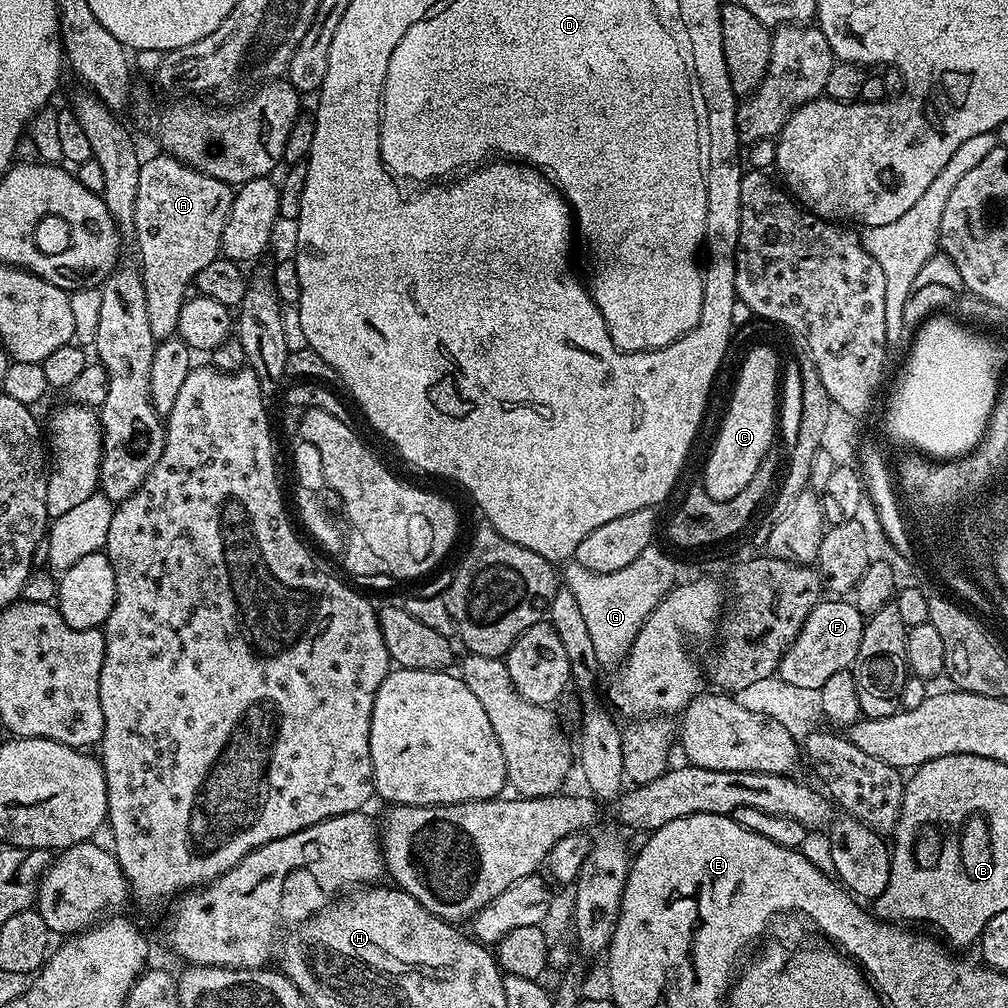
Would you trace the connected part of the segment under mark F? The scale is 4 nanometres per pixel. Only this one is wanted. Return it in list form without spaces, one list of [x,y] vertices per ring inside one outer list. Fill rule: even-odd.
[[[824,598],[816,604],[814,610],[810,612],[798,638],[786,650],[786,654],[780,663],[778,676],[793,686],[802,686],[819,689],[826,682],[826,678],[831,678],[833,674],[849,671],[856,663],[858,646],[864,637],[864,626],[866,617],[864,613],[856,609],[856,605],[848,598]]]

